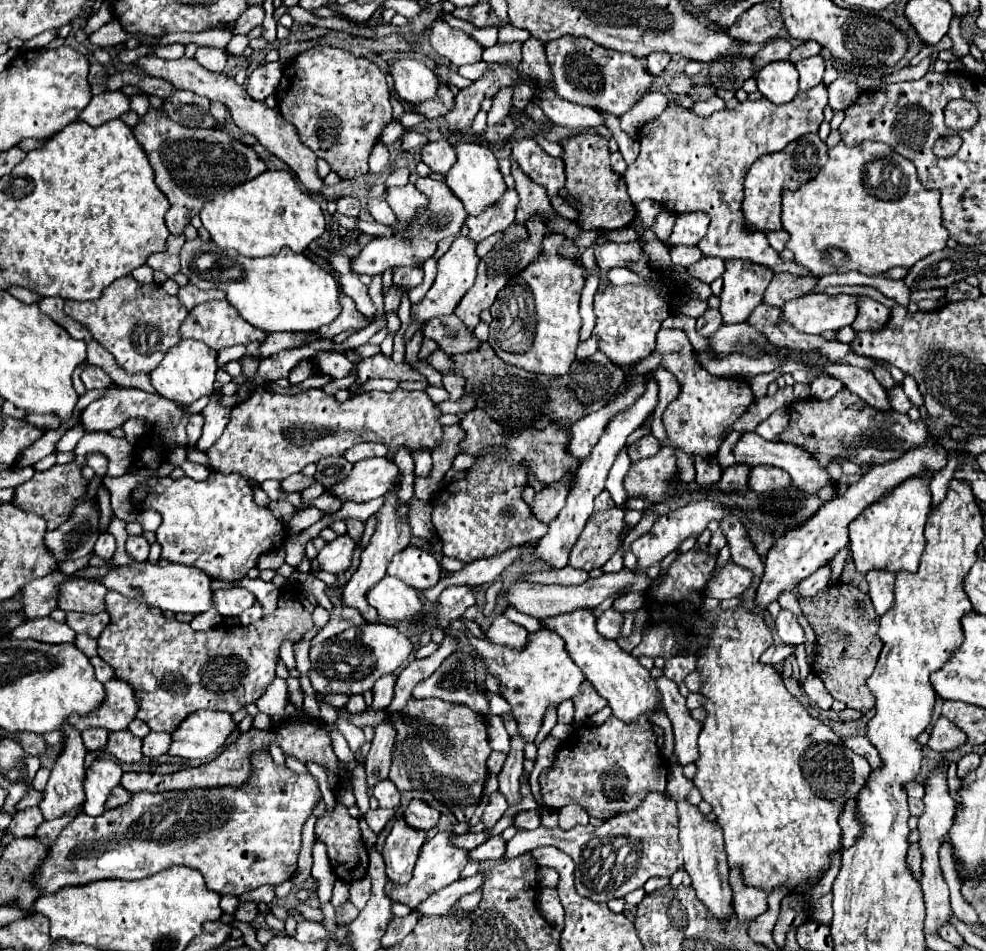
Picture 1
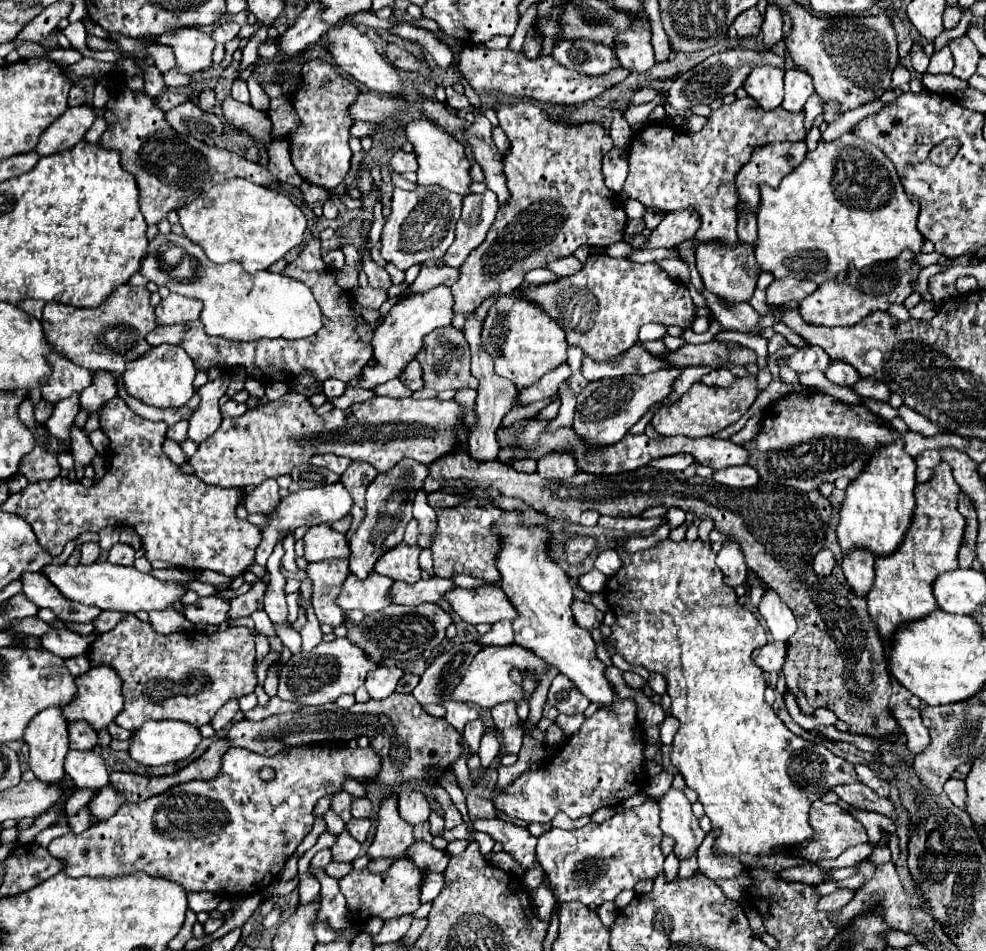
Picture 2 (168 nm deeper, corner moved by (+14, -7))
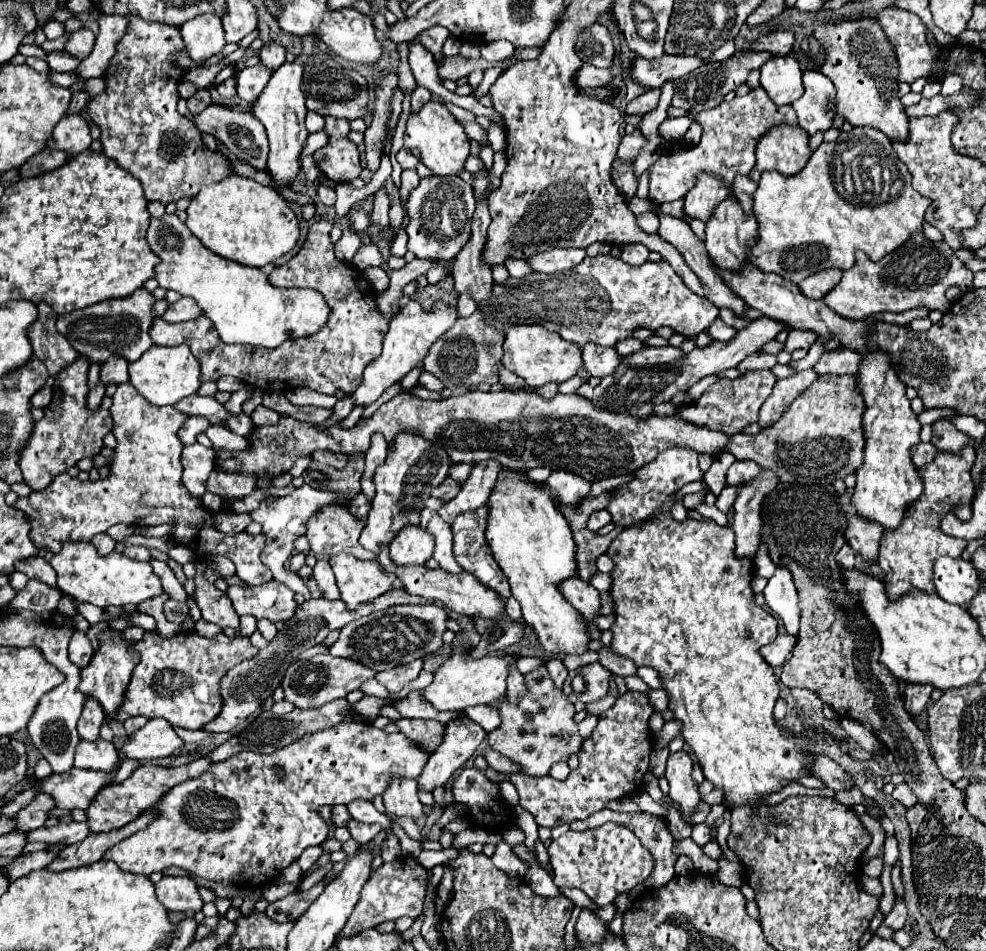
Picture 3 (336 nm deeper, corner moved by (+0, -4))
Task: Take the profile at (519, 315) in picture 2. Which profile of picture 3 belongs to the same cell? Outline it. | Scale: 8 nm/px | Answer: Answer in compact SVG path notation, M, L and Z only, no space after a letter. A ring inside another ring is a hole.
M511 325L511 329L505 333L503 351L503 367L519 375L531 389L551 381L563 383L577 375L581 367L581 349L569 341L563 341L557 333L543 329L543 325Z

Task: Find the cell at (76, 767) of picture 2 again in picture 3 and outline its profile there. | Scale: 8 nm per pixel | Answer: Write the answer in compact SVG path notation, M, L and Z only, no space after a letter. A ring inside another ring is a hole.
M95 739L95 741L79 741L75 749L75 767L79 769L93 769L93 771L107 771L113 769L119 753L111 741Z

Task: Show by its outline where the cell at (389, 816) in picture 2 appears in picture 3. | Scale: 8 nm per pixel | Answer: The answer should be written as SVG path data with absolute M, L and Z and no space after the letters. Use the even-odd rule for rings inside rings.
M405 777L391 779L383 793L383 803L389 815L413 819L423 817L423 805L417 797L417 783L413 779Z

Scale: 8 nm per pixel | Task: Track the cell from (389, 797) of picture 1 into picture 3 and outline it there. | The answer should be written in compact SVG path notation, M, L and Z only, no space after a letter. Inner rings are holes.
M353 801L347 805L347 811L351 815L351 819L355 821L361 821L361 823L379 823L379 825L385 825L385 829L391 825L391 821L381 815L371 801Z

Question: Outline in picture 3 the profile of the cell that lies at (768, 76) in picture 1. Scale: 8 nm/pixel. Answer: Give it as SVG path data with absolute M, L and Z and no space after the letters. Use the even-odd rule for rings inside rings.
M791 55L771 57L761 67L761 87L775 105L791 105L803 93L801 67Z

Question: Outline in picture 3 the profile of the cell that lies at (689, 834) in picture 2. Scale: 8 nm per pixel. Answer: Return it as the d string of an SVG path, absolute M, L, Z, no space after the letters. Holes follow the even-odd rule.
M687 751L671 753L667 759L665 777L669 781L669 797L681 805L685 815L691 815L697 803L701 801L699 785L691 777L693 761Z

